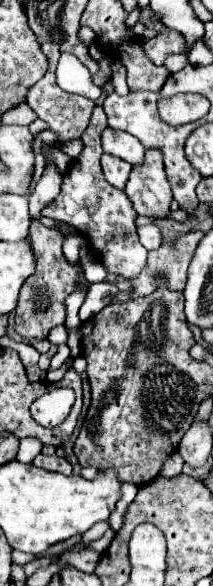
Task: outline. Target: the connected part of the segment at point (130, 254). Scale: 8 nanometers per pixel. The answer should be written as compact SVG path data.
M103 106L93 108L93 116L89 126L83 132L83 152L79 158L73 160L71 170L63 176L61 192L55 198L55 202L47 208L43 208L45 218L53 218L59 222L67 222L75 226L81 234L85 234L91 242L91 250L97 252L101 262L111 274L119 274L125 278L135 278L141 274L141 270L147 266L147 250L141 246L137 232L135 232L135 216L133 204L129 202L127 194L119 188L113 188L103 172L99 158L103 154L101 148L101 132L107 126L107 116L103 112Z

